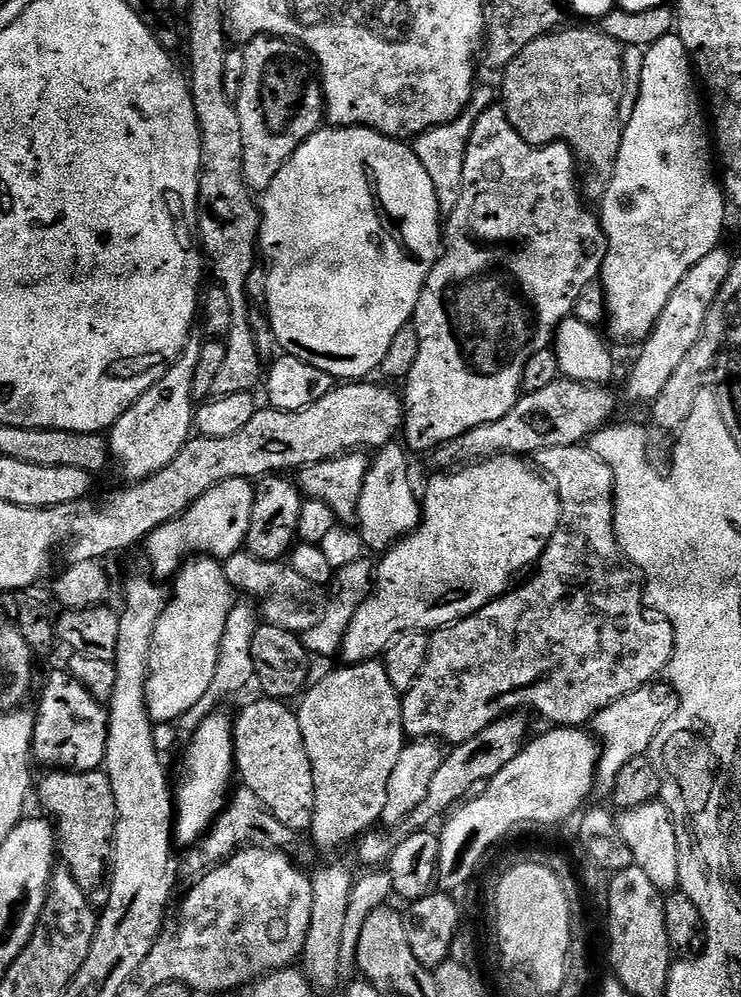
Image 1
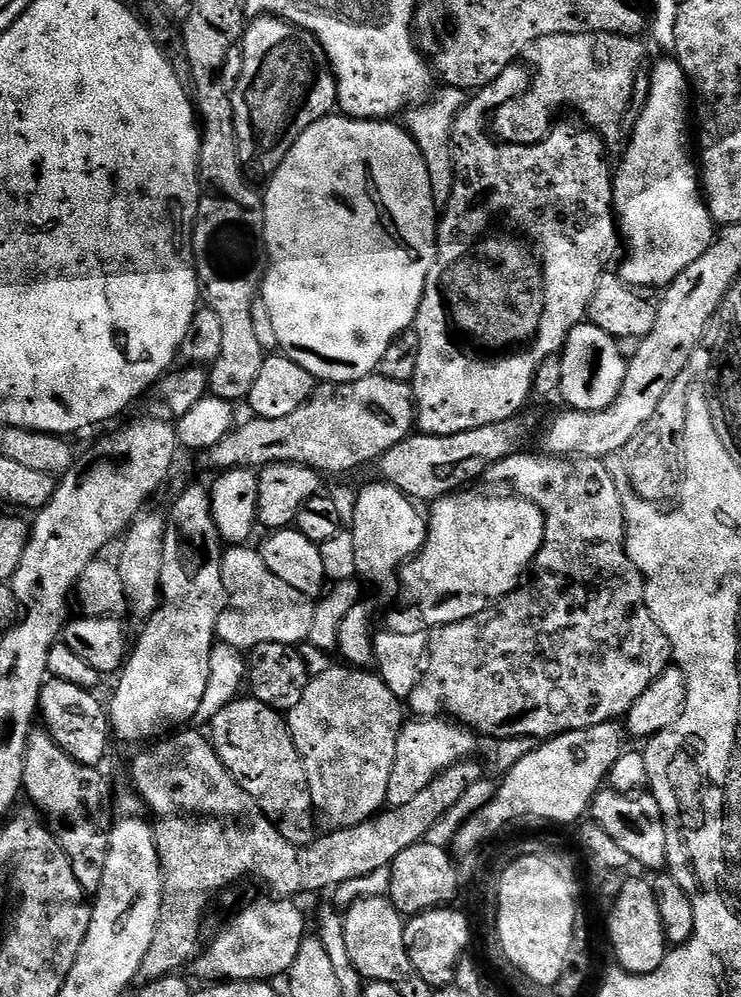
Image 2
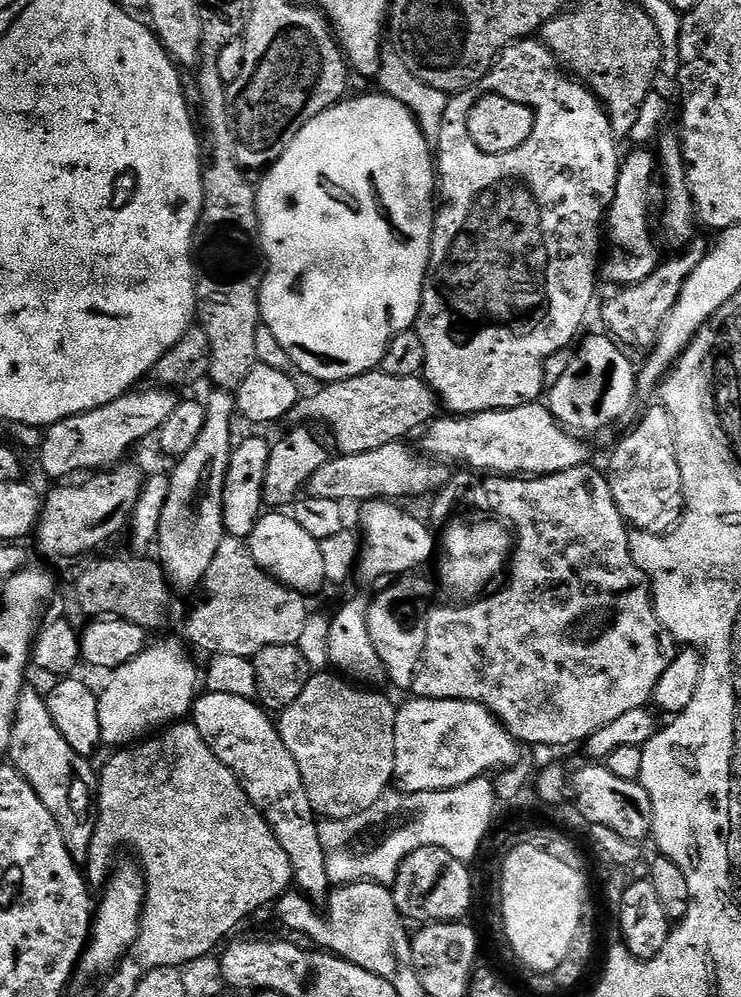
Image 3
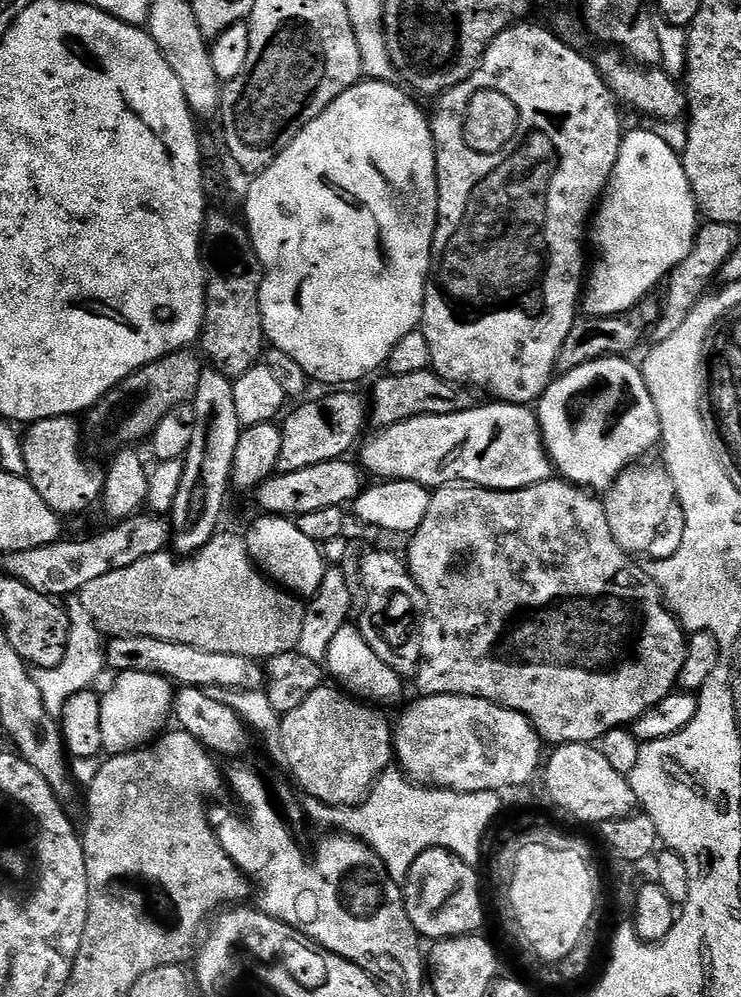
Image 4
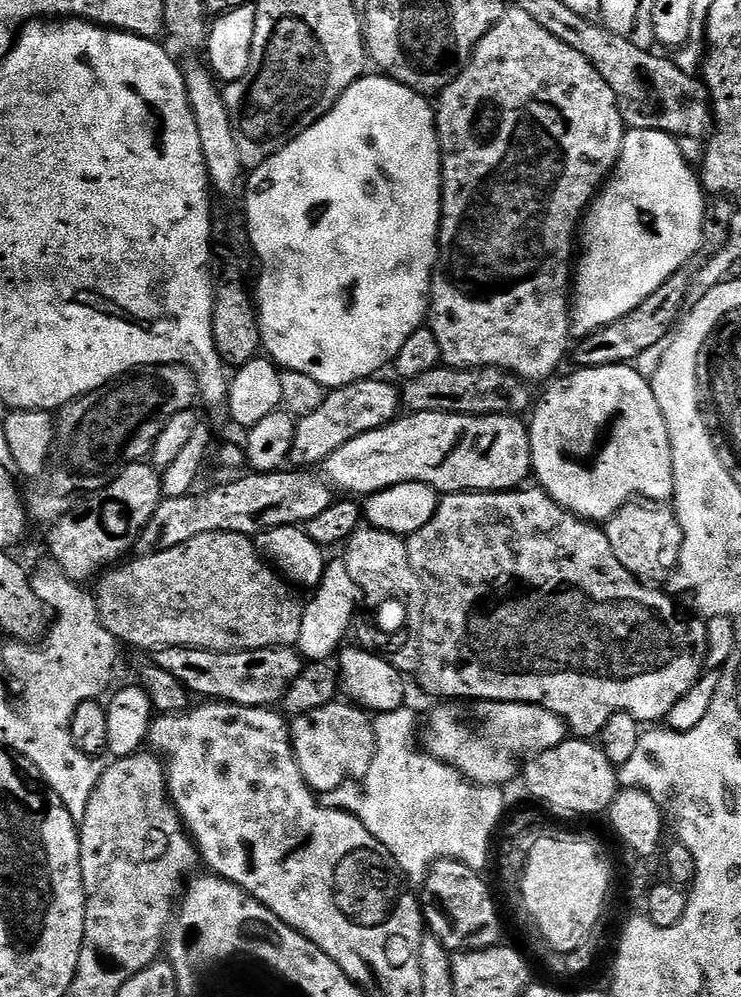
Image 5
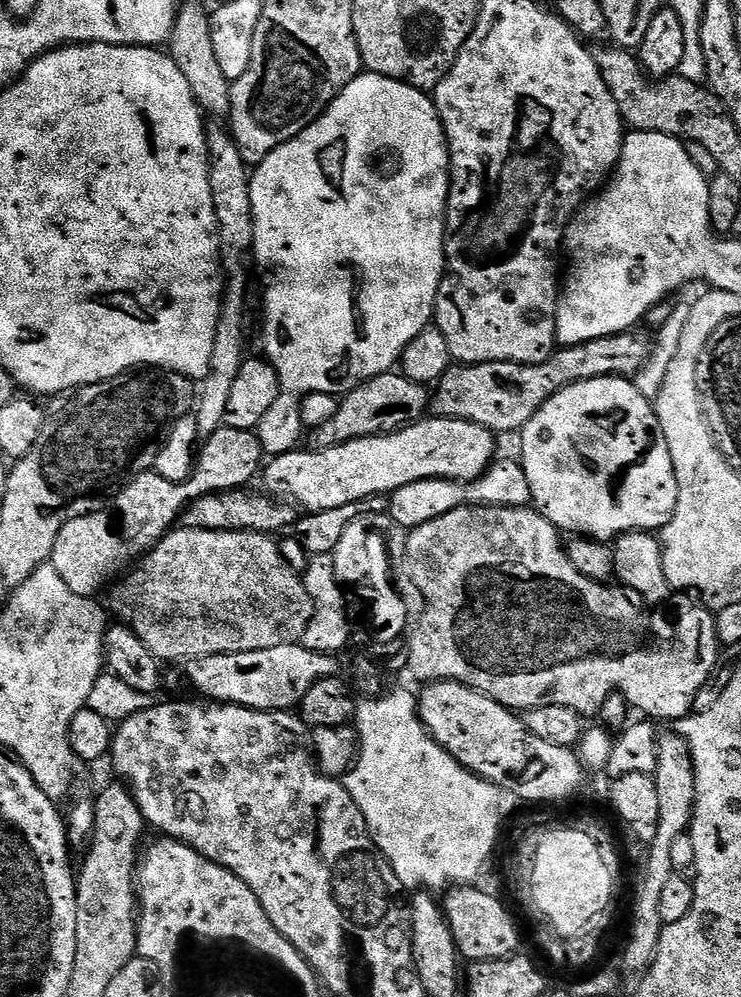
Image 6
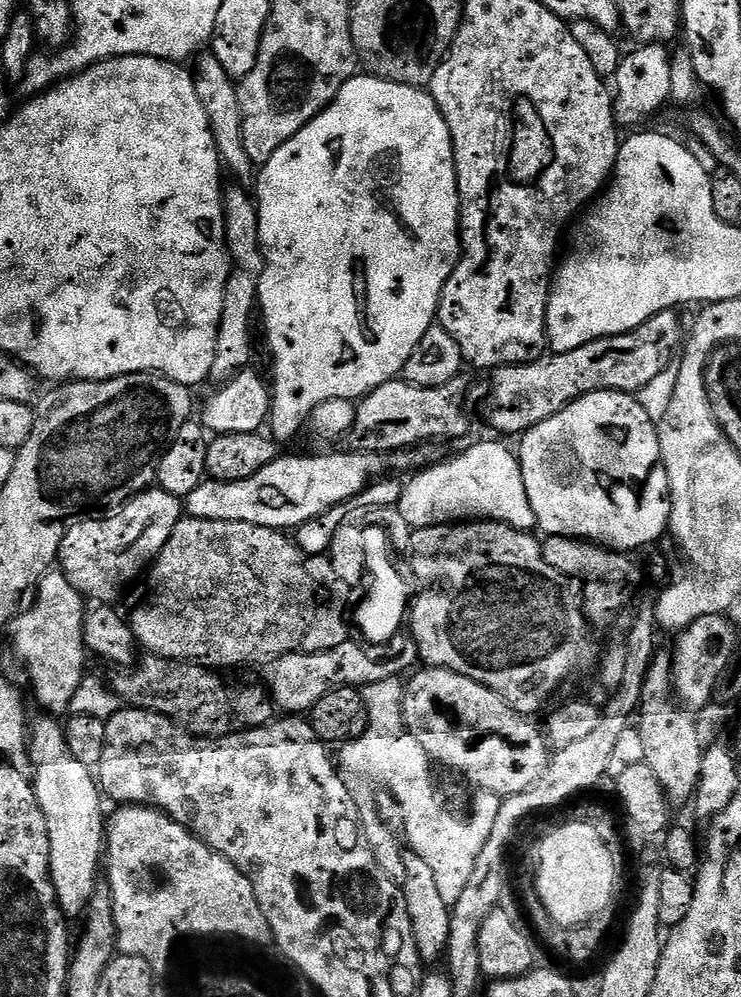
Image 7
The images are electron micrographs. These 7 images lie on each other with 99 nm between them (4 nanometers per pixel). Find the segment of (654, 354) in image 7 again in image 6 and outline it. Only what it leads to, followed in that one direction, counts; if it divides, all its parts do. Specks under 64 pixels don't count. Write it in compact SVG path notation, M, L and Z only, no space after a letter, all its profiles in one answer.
M629 330L618 336L603 336L597 340L587 340L581 344L570 344L557 347L550 358L541 364L515 364L514 362L486 362L485 364L461 364L448 368L446 374L437 380L430 392L430 412L433 417L446 420L465 420L481 424L493 434L500 432L519 433L538 414L538 410L558 390L570 386L574 382L586 382L590 378L606 378L607 376L623 376L632 378L647 362L650 344L635 331Z

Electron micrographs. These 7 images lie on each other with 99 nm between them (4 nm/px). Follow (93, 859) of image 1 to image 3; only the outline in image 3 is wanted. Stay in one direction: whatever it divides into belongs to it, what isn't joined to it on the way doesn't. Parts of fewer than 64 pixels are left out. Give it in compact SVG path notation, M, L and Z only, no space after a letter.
M31 690L20 694L16 707L16 721L10 734L10 746L7 759L11 767L16 768L30 782L34 794L42 798L42 806L50 810L54 822L58 822L58 830L62 830L66 850L70 850L70 858L78 865L87 865L90 844L96 829L98 811L98 793L100 781L97 769L92 769L93 761L86 756L79 756L69 744L58 726L54 726L54 718L50 718L48 701Z

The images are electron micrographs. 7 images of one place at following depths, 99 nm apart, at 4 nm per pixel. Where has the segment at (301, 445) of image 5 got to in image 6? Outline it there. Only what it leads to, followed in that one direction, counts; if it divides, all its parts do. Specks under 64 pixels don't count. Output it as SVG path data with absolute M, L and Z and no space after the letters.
M399 371L383 372L359 384L340 400L338 410L334 410L334 418L330 422L322 422L322 426L314 429L315 447L333 448L336 444L345 444L367 436L383 436L389 432L397 432L408 424L415 424L429 411L430 392L425 385L410 382Z

